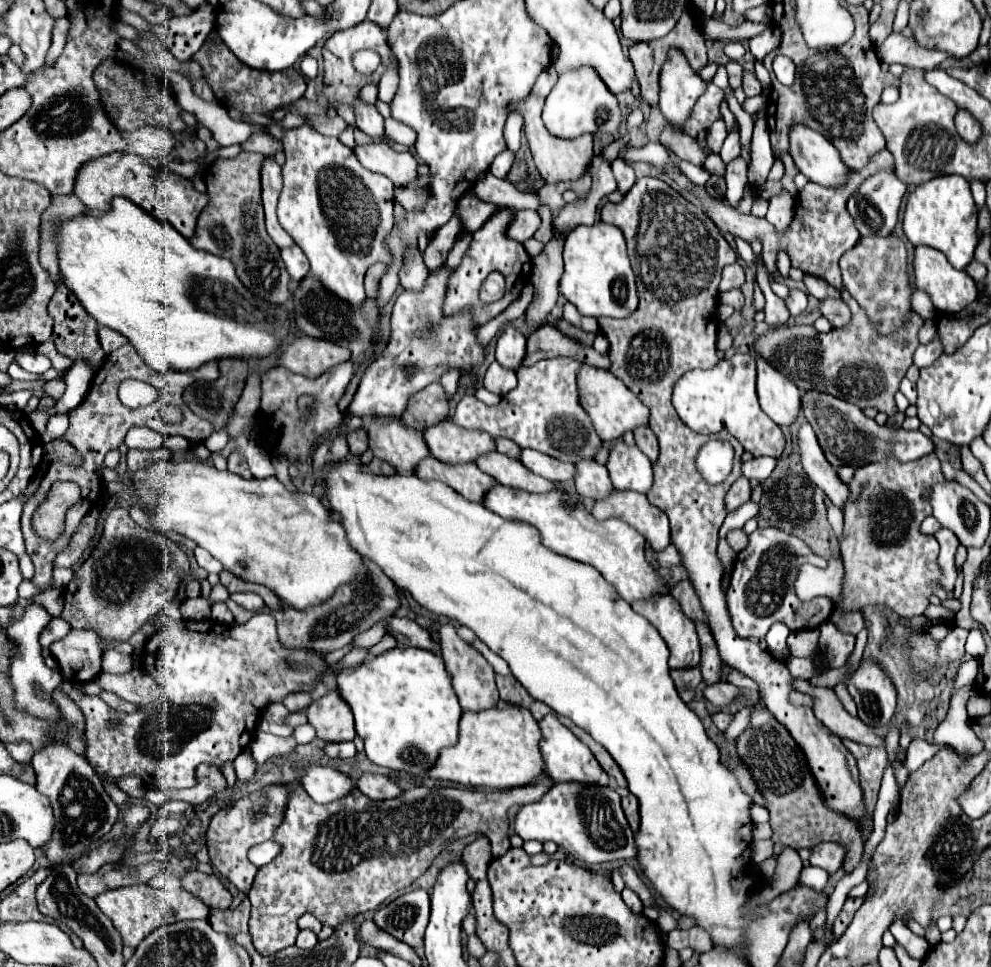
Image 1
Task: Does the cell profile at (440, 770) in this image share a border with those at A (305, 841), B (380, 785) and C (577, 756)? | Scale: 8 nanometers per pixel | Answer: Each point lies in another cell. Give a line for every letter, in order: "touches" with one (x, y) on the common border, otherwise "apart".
A: touches (496, 789)
B: apart
C: touches (540, 747)

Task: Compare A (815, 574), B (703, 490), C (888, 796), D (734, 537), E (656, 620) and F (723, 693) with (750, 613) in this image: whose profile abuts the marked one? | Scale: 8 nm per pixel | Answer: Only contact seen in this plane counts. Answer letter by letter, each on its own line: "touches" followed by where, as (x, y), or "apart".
A: touches (816, 596)
B: touches (732, 623)
C: apart
D: touches (747, 544)
E: apart
F: apart

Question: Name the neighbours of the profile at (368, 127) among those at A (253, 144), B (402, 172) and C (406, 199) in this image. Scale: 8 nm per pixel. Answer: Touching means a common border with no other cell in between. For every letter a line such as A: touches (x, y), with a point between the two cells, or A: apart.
A: apart
B: touches (379, 139)
C: apart

